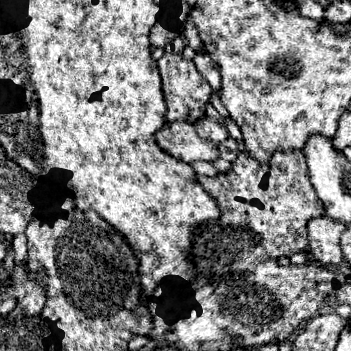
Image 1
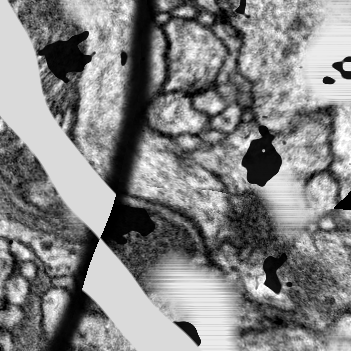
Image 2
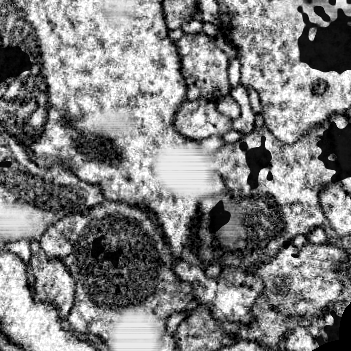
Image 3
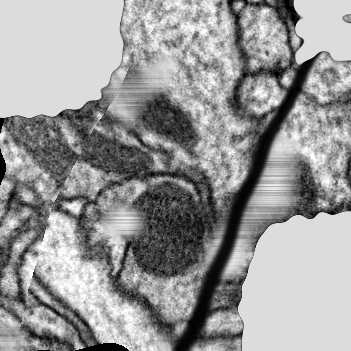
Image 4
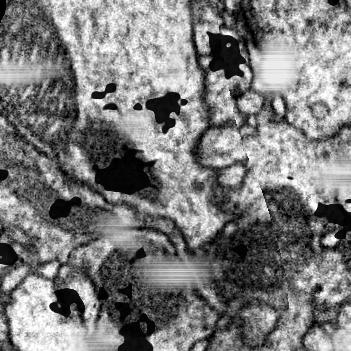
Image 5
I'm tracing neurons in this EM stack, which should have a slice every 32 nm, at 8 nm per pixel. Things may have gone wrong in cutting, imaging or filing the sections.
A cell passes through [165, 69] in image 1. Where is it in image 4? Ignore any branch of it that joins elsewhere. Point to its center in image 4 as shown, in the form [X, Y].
[263, 37]

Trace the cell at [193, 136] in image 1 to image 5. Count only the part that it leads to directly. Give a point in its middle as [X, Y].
[220, 146]

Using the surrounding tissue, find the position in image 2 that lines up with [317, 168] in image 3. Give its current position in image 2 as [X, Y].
[310, 157]

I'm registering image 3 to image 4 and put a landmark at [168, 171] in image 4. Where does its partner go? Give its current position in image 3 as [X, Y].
[108, 200]

